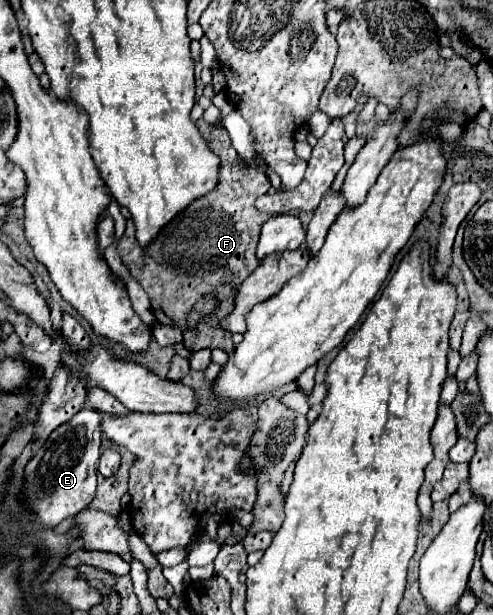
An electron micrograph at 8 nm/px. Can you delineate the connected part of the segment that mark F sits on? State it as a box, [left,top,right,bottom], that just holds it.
[121,118,271,354]

